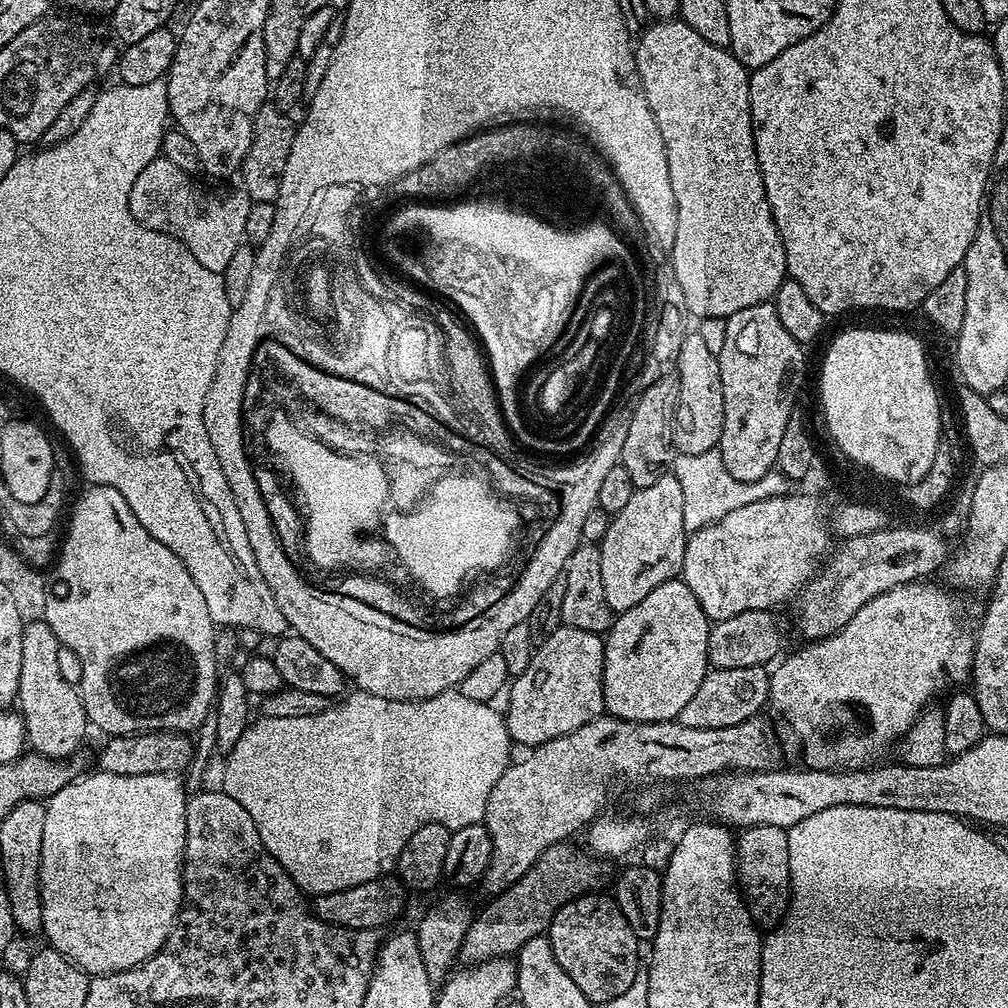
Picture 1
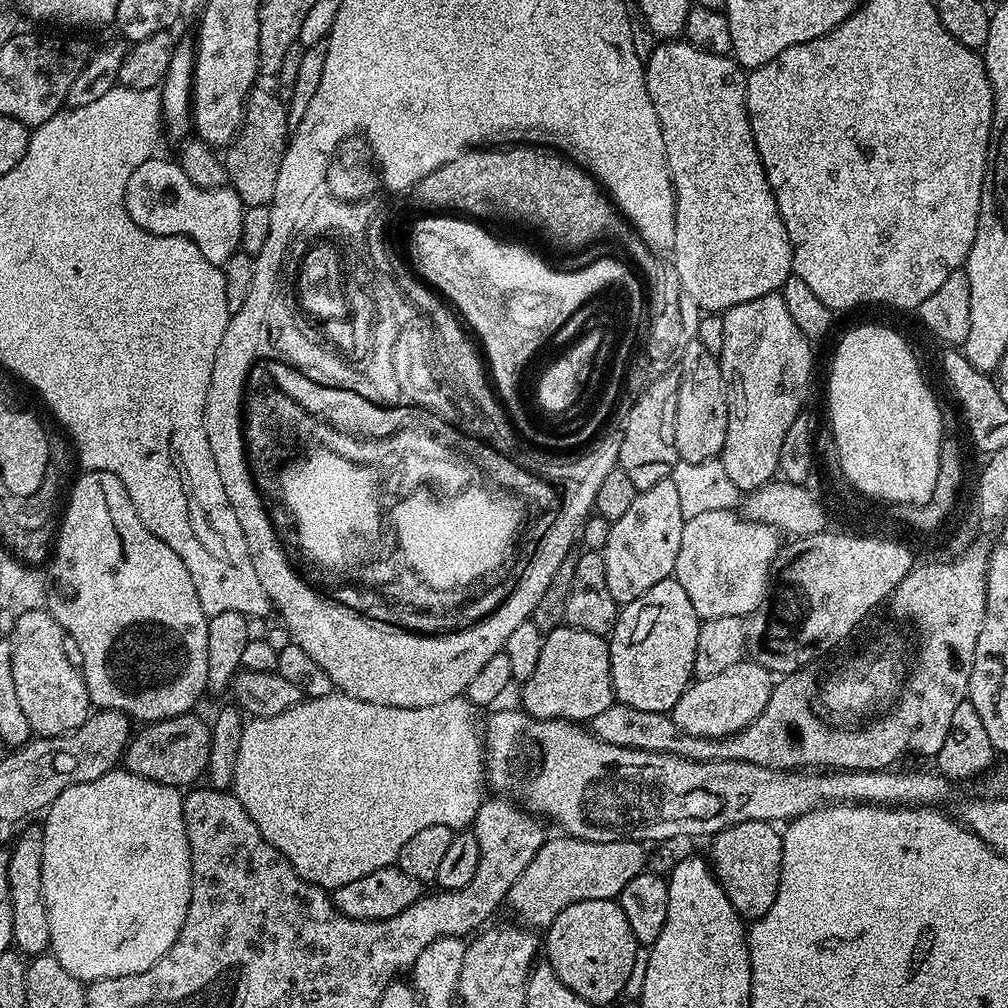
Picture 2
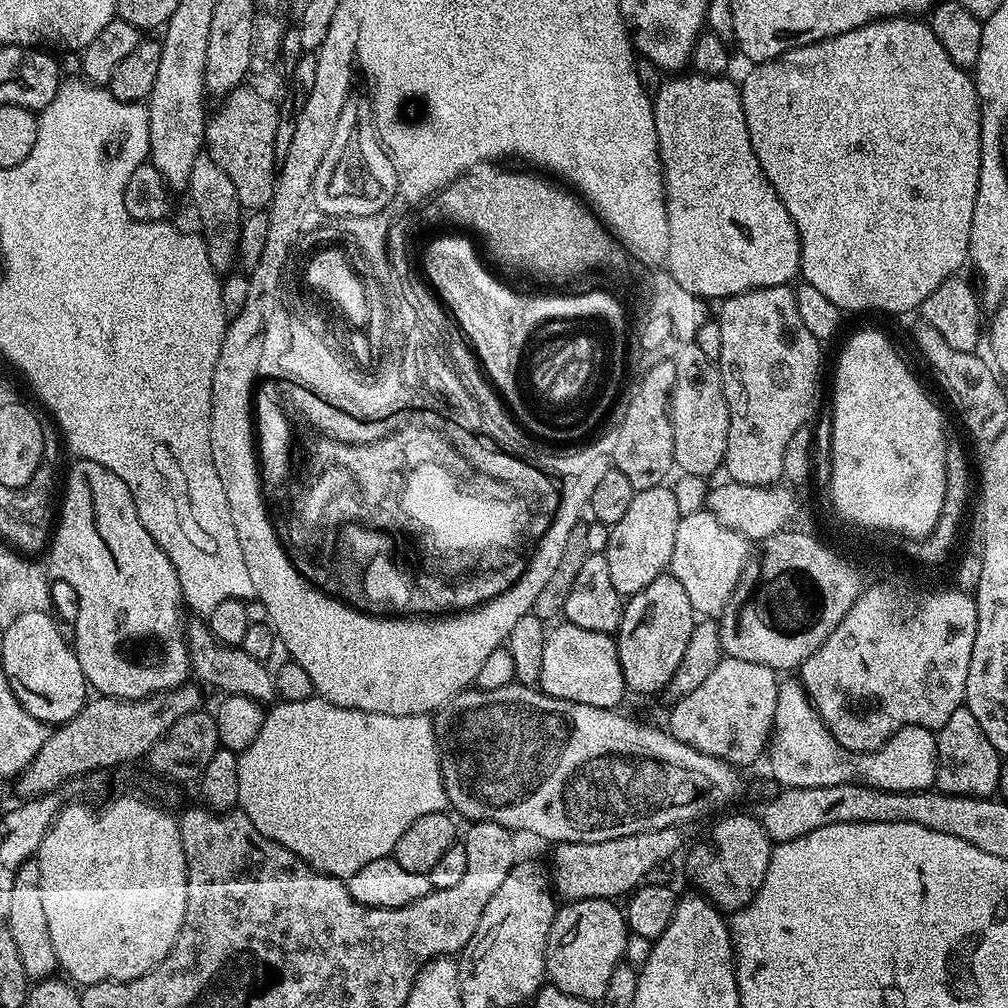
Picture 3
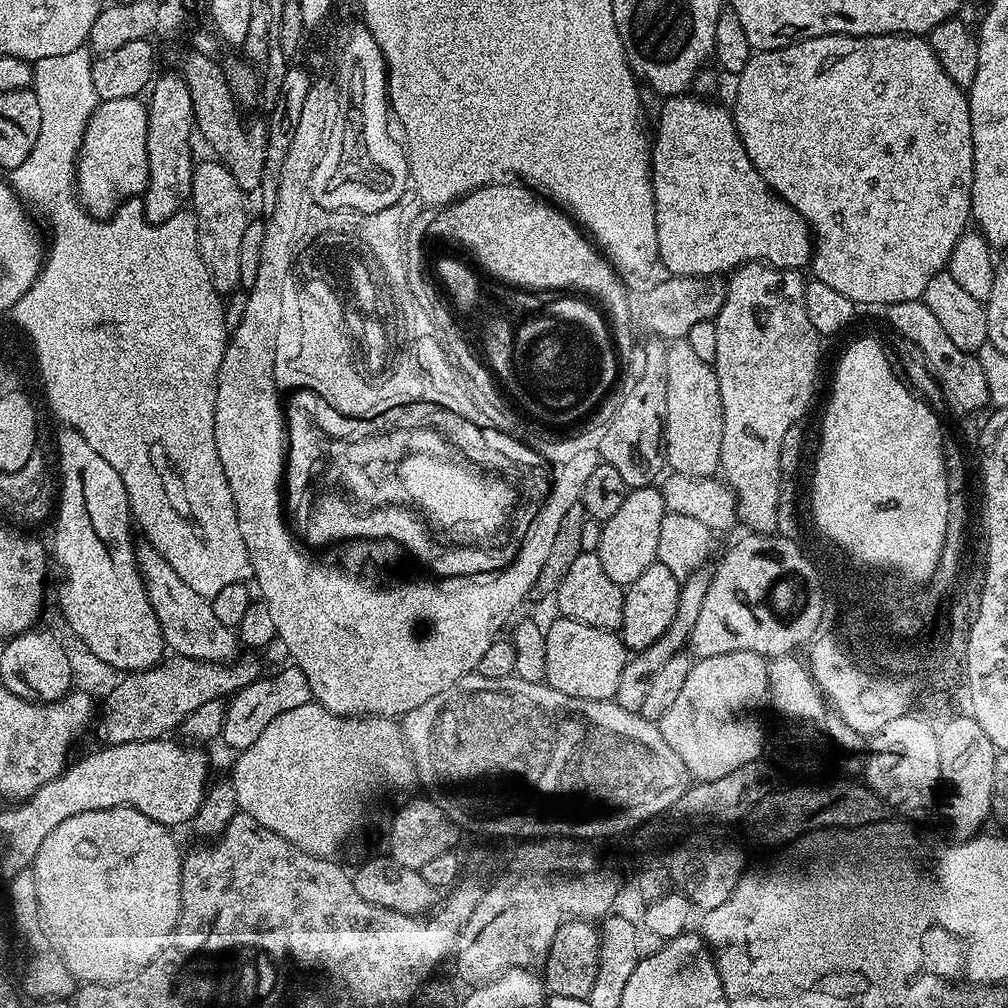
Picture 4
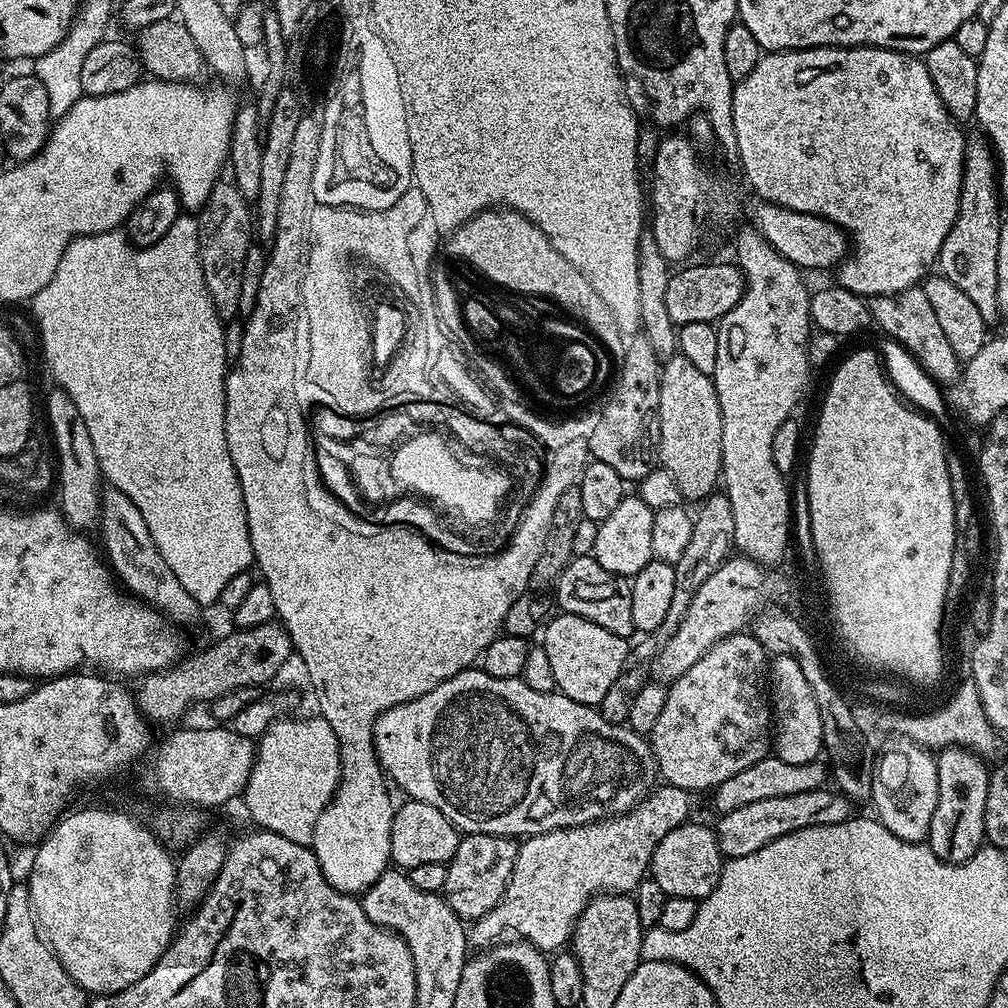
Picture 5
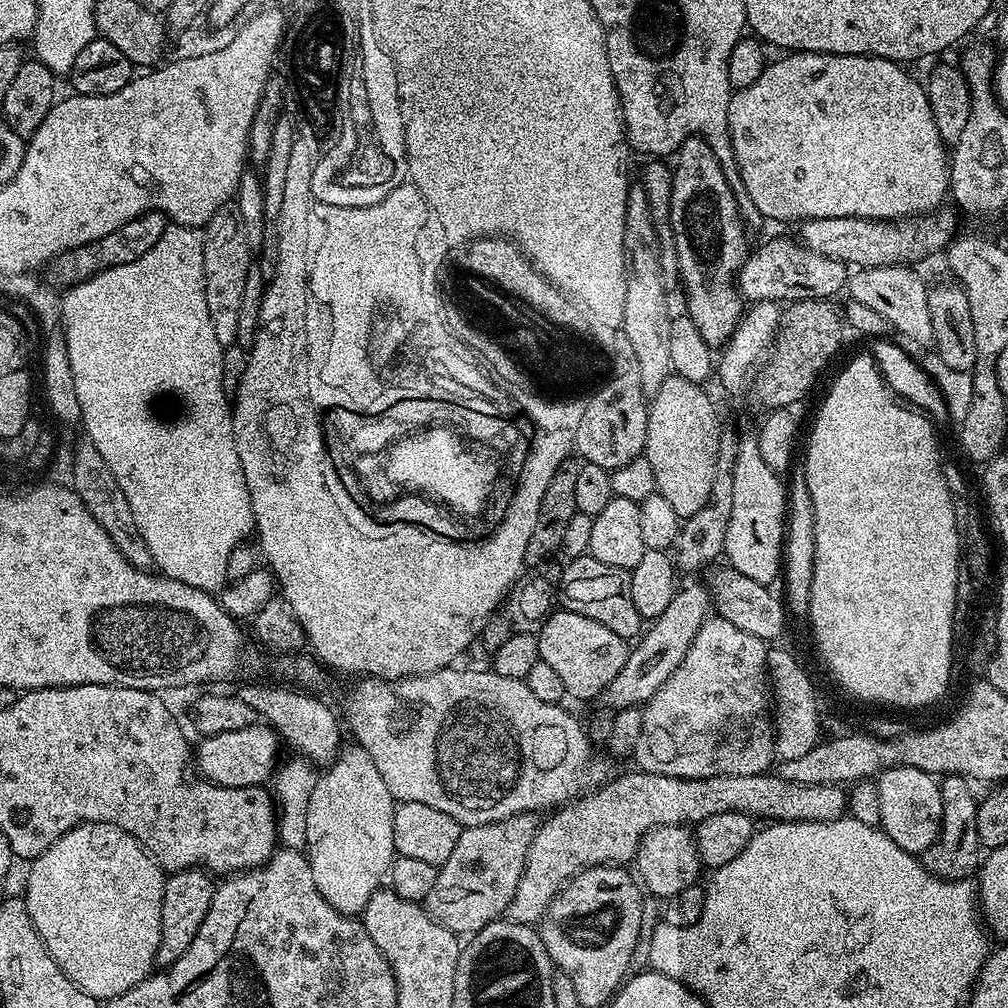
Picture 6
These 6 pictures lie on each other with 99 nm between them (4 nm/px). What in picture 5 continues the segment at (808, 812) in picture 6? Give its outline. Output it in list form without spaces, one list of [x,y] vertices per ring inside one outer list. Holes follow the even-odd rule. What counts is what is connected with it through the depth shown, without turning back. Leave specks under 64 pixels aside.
[[[660,786],[648,793],[635,808],[621,812],[619,816],[609,816],[607,820],[596,820],[593,824],[583,824],[573,828],[555,828],[537,836],[527,837],[519,845],[517,861],[503,898],[496,906],[467,929],[468,942],[473,949],[491,948],[505,939],[504,932],[512,932],[513,937],[526,940],[545,954],[563,949],[571,941],[572,929],[582,910],[594,896],[601,894],[632,894],[645,879],[652,863],[652,855],[670,830],[680,824],[689,823],[692,807],[697,797],[691,792],[671,786]]]

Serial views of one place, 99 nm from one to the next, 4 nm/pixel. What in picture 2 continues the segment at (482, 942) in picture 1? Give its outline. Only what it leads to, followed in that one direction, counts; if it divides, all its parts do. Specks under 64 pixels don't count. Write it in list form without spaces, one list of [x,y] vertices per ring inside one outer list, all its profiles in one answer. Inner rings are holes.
[[[567,834],[545,839],[538,854],[522,870],[518,882],[510,886],[507,907],[512,907],[515,919],[532,930],[544,930],[566,906],[587,900],[616,900],[620,891],[639,872],[645,871],[648,852],[638,840],[590,842]]]

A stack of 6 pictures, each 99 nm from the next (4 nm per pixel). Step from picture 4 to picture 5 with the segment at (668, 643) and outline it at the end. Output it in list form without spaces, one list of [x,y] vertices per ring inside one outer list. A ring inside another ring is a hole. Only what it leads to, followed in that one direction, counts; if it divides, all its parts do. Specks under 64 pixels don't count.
[[[717,490],[697,508],[700,509],[694,512],[690,542],[686,542],[686,550],[682,550],[682,558],[678,558],[678,562],[674,565],[674,599],[670,602],[669,613],[652,636],[643,637],[640,639],[642,641],[631,647],[627,665],[622,674],[618,676],[614,685],[610,686],[609,693],[598,705],[600,713],[608,722],[627,723],[630,702],[633,701],[634,694],[649,681],[652,660],[660,651],[661,643],[672,638],[678,630],[694,594],[698,594],[698,586],[702,586],[702,582],[706,582],[706,578],[710,578],[710,574],[714,574],[714,570],[718,570],[718,566],[722,566],[724,561],[733,555],[734,510],[727,496],[723,491]]]

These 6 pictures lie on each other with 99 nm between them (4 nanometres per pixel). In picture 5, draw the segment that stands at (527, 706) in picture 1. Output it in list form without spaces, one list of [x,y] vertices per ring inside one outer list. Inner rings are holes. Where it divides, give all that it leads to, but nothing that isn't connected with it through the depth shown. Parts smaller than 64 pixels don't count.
[[[569,612],[556,614],[553,620],[549,619],[542,629],[543,636],[542,647],[554,670],[556,691],[574,702],[600,705],[627,665],[629,641],[618,634],[610,634],[610,630],[598,626],[598,622],[590,622]]]

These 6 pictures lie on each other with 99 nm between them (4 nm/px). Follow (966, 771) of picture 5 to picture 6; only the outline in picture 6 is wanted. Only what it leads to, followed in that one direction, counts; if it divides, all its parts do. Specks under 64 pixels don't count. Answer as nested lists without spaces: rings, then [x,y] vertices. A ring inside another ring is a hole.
[[[945,776],[939,781],[939,786],[942,798],[940,833],[937,840],[922,852],[918,859],[927,872],[938,878],[966,880],[982,863],[982,845],[975,821],[978,796],[972,793],[973,785],[963,776]]]

